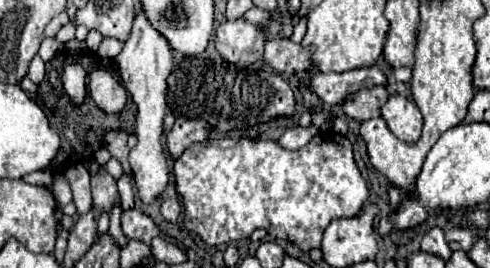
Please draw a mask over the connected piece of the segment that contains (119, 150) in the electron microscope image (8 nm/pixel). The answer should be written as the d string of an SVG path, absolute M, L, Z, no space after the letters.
M124 130L108 132L106 138L104 138L104 146L110 150L110 154L112 154L114 158L120 160L122 168L128 172L128 170L130 170L130 164L128 164L128 152L130 152L130 148L128 148L126 140L128 140L128 134L126 134Z

